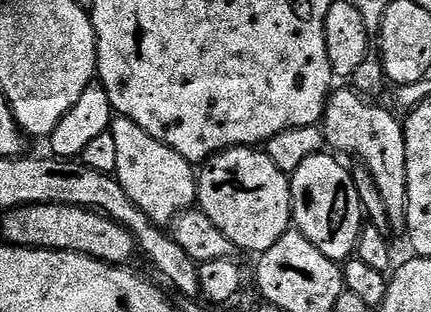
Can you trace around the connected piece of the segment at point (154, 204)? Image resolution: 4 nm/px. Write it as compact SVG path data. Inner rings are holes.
M116 116L109 131L117 139L117 167L113 176L154 225L170 226L179 214L196 204L197 169L192 162L177 155L173 147L153 139L149 131L141 131L128 117Z

